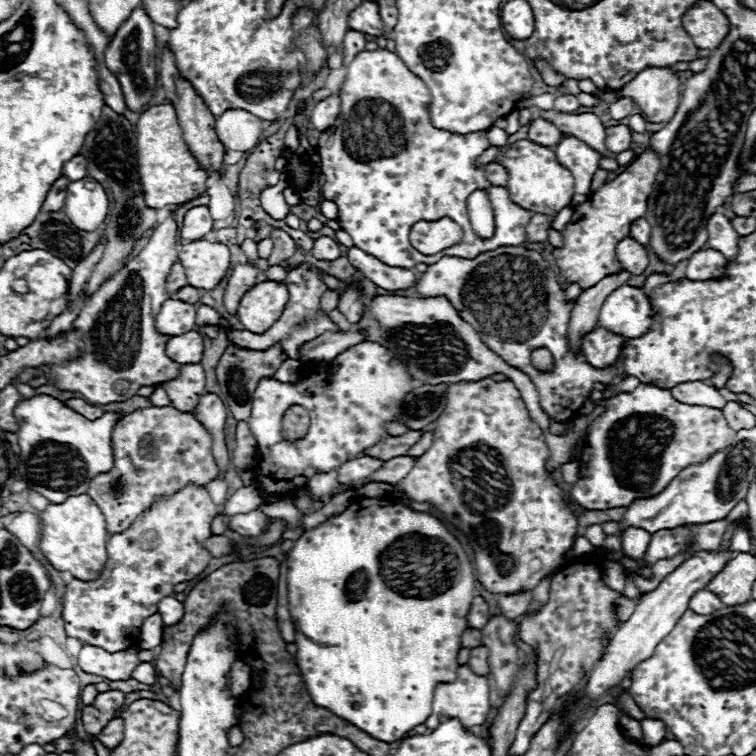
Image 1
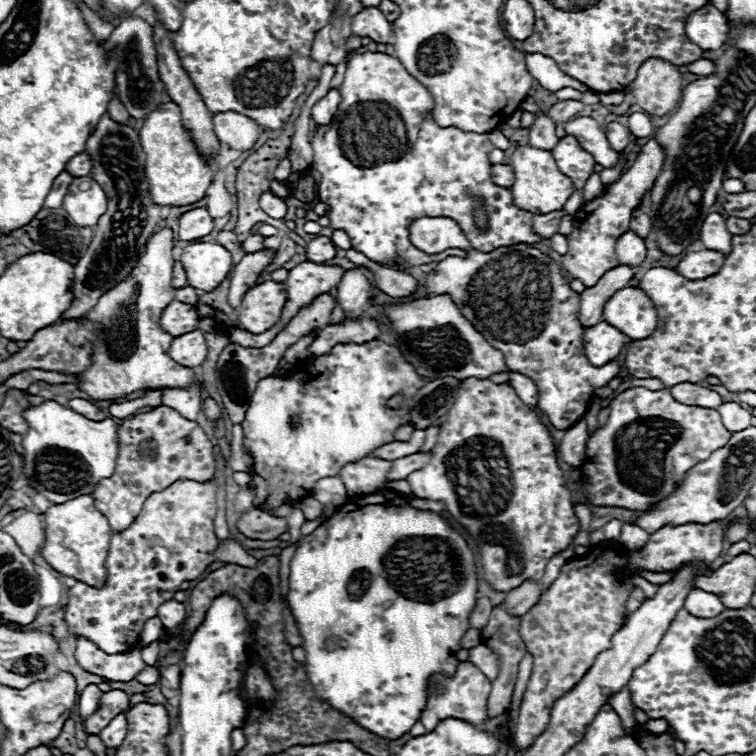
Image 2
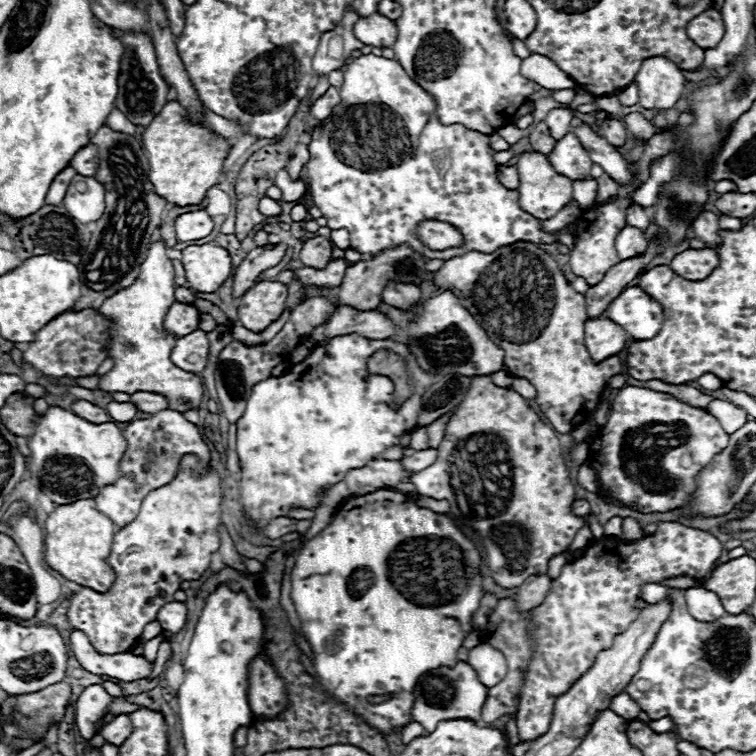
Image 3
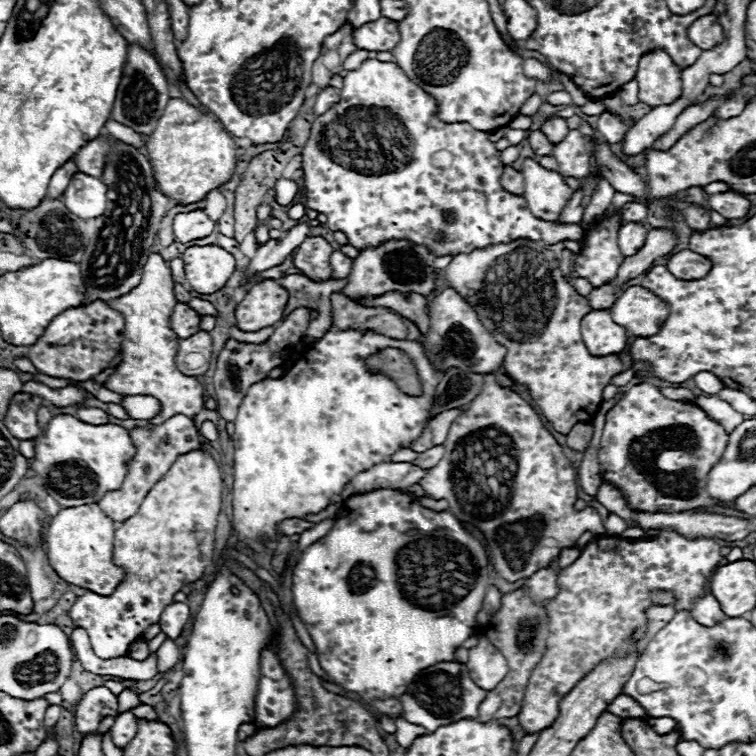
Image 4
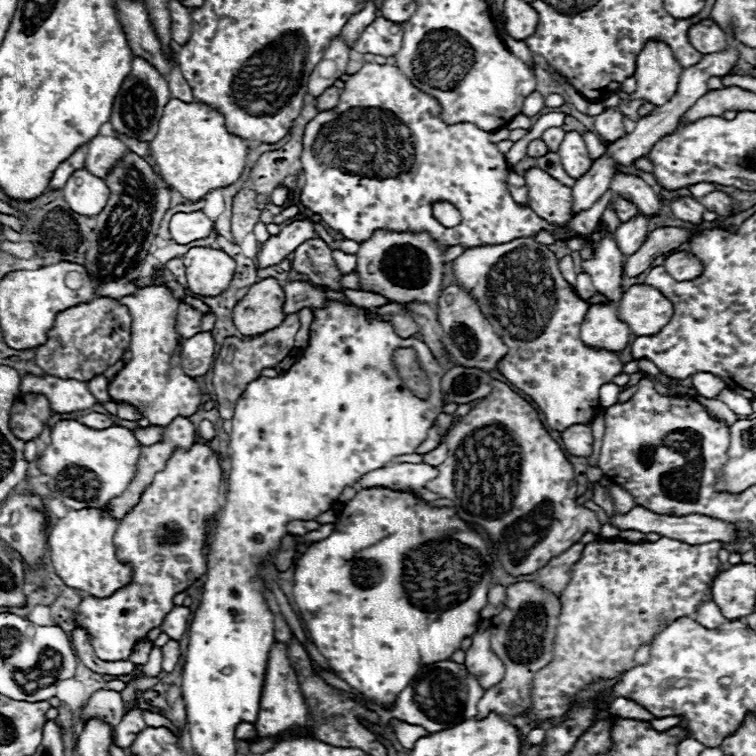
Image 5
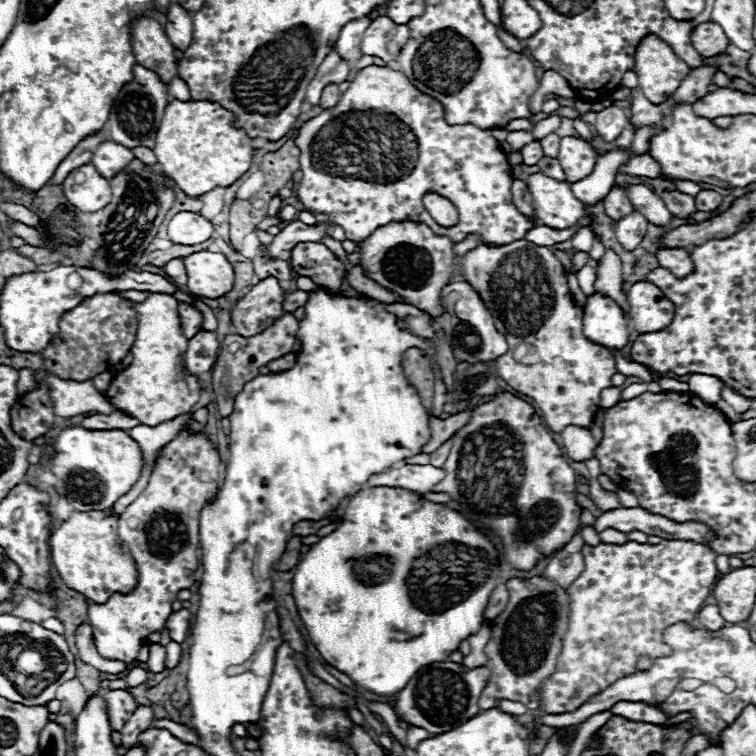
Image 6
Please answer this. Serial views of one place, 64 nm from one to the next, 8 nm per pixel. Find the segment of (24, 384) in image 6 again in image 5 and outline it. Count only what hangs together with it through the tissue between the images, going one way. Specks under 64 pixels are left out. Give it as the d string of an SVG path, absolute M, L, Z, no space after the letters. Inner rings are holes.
M26 374L20 380L20 392L40 392L50 401L51 408L58 414L68 414L68 412L78 412L78 410L88 410L96 404L104 406L108 414L116 416L118 408L116 402L98 402L86 382L80 380L62 380L51 375L34 376Z

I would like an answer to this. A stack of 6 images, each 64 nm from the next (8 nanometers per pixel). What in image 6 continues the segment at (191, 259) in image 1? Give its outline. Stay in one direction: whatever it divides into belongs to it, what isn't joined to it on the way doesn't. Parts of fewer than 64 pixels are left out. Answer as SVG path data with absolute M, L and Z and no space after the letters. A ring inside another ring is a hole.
M194 252L184 258L188 290L200 298L220 298L234 286L234 268L220 252Z

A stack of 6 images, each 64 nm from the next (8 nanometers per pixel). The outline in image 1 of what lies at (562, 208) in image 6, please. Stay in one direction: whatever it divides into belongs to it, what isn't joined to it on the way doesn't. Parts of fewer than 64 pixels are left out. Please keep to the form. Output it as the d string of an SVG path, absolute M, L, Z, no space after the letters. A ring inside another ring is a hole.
M520 140L504 152L500 164L510 174L506 188L510 192L512 202L516 202L520 208L546 214L546 212L560 212L562 208L568 206L574 194L574 178L566 168L558 164L554 150L532 144L530 140Z

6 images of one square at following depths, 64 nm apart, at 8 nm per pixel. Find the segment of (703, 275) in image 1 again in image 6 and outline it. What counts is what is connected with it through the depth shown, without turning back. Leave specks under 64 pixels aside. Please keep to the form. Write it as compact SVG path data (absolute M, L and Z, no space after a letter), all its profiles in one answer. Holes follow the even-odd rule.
M658 248L654 256L662 268L668 268L672 274L680 278L694 270L690 254L684 252L682 248Z

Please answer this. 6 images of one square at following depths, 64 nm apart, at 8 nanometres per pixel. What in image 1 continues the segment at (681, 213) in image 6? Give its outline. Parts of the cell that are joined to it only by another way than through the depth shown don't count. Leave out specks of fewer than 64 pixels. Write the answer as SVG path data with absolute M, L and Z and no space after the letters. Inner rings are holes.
M712 214L708 218L706 224L706 232L708 232L708 240L706 246L708 248L716 248L718 252L722 252L726 258L734 258L738 252L738 234L734 232L730 220L722 214Z

